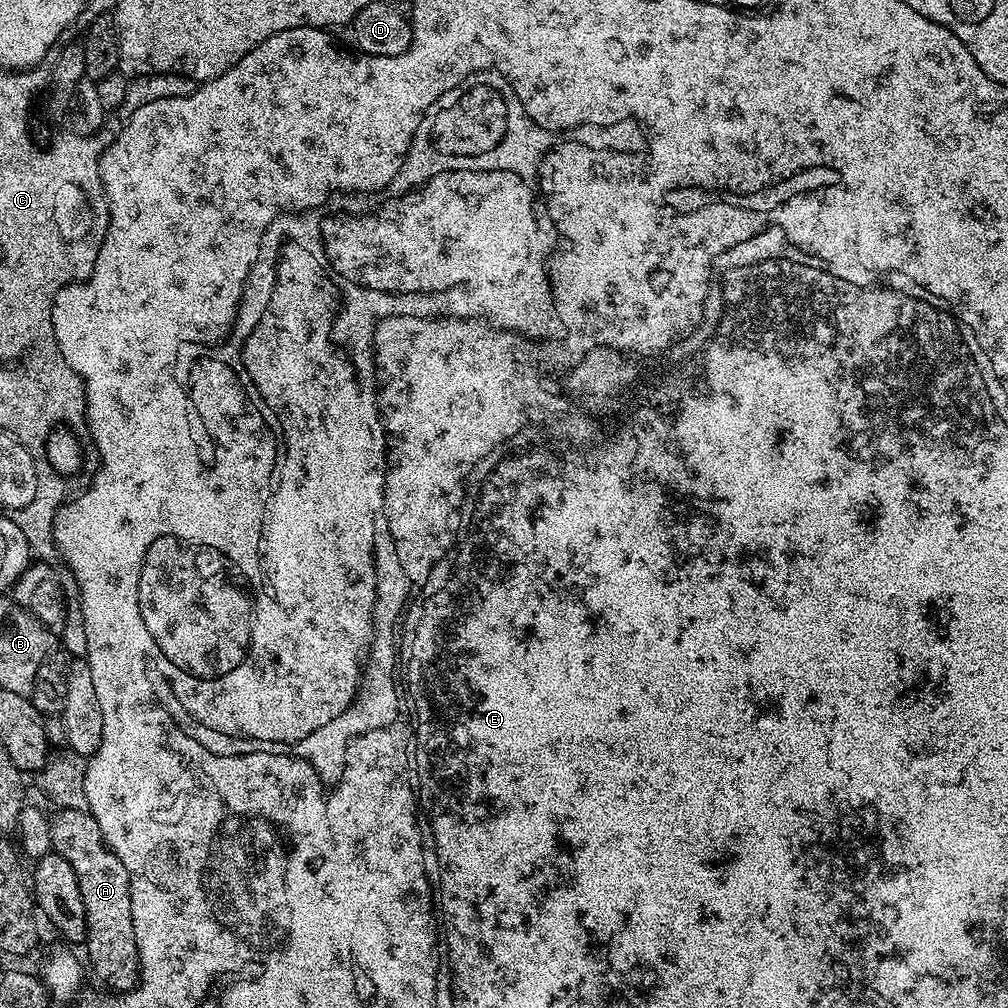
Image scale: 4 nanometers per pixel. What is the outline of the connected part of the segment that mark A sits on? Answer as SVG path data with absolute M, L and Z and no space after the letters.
M61 808L55 814L57 816L51 817L50 826L52 851L70 862L74 878L78 878L78 890L82 890L82 906L86 906L86 938L83 947L88 948L92 972L108 987L105 989L116 994L130 992L140 983L140 959L138 944L134 942L134 922L130 914L130 878L126 874L126 866L122 866L122 862L118 862L118 854L114 854L106 846L102 830L98 830L98 822L94 822L91 812Z

